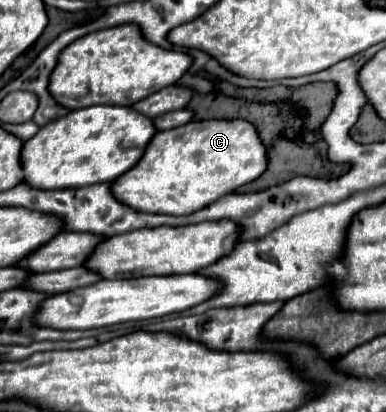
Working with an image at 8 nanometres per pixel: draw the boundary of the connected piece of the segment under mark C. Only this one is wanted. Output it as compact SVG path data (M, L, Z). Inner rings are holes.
M206 120L156 132L144 156L122 178L114 180L116 200L148 214L192 214L218 196L256 180L266 170L266 150L246 120Z

